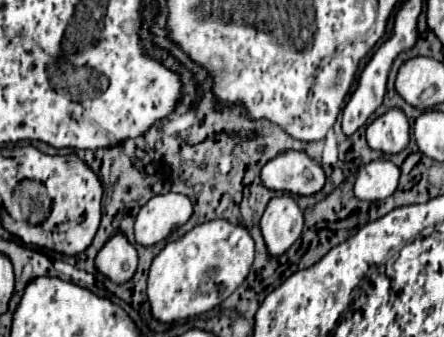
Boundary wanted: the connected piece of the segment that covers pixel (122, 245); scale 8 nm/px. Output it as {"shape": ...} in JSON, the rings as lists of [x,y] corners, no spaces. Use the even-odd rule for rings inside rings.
{"shape":[[[117,231],[97,253],[97,271],[115,283],[125,283],[133,277],[137,269],[137,251],[127,241],[127,237]]]}

